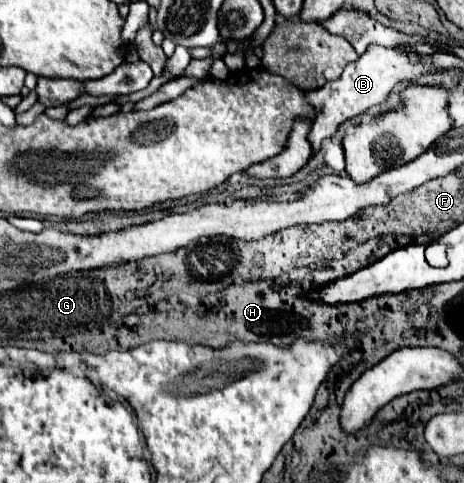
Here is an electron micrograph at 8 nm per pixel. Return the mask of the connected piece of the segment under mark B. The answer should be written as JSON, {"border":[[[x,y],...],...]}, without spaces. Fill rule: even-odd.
{"border":[[[377,45],[369,47],[357,61],[349,63],[343,69],[339,79],[329,81],[323,89],[307,91],[307,101],[317,109],[317,121],[313,123],[313,127],[309,131],[309,141],[313,145],[313,153],[319,151],[321,141],[325,137],[335,135],[337,127],[343,121],[367,111],[373,105],[383,103],[387,99],[387,95],[391,93],[391,89],[395,87],[395,83],[399,83],[399,81],[415,81],[419,75],[429,73],[429,71],[437,71],[437,69],[429,63],[427,55],[421,55],[421,63],[411,65],[407,55],[397,51],[397,49],[387,49],[387,47],[377,47]]]}

